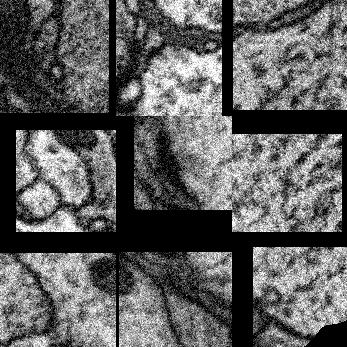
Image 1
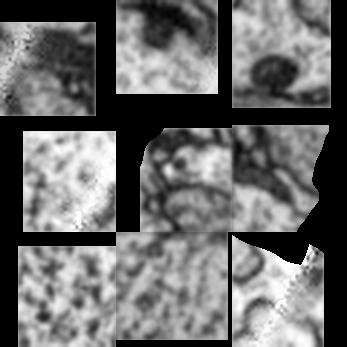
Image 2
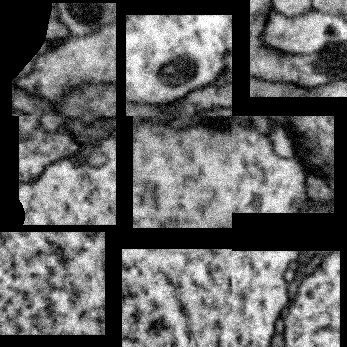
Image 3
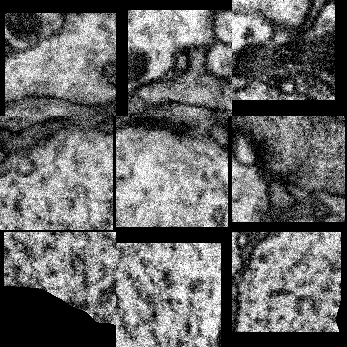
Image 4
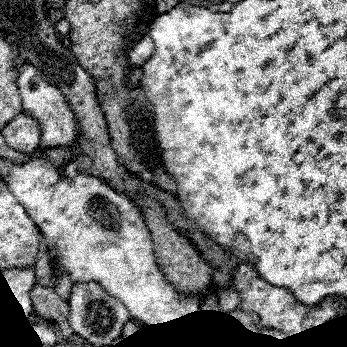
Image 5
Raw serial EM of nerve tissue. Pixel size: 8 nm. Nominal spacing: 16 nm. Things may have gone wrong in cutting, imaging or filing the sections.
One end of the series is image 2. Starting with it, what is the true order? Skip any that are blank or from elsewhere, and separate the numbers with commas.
2, 1, 4, 3, 5

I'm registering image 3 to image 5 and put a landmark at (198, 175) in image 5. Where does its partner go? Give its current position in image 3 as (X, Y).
(174, 153)

